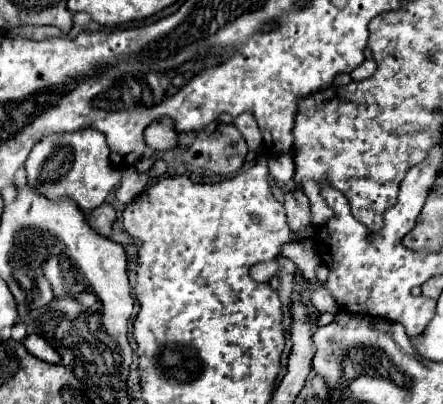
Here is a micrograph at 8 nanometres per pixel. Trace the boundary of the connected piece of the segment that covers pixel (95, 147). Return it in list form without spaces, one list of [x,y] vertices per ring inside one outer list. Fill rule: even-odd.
[[[81,128],[69,134],[43,136],[43,140],[33,146],[25,168],[29,184],[33,184],[41,194],[49,196],[51,200],[69,196],[79,204],[85,214],[89,214],[95,206],[103,204],[107,194],[121,182],[121,170],[109,160],[109,146],[105,144],[105,134],[97,132],[95,128]]]

